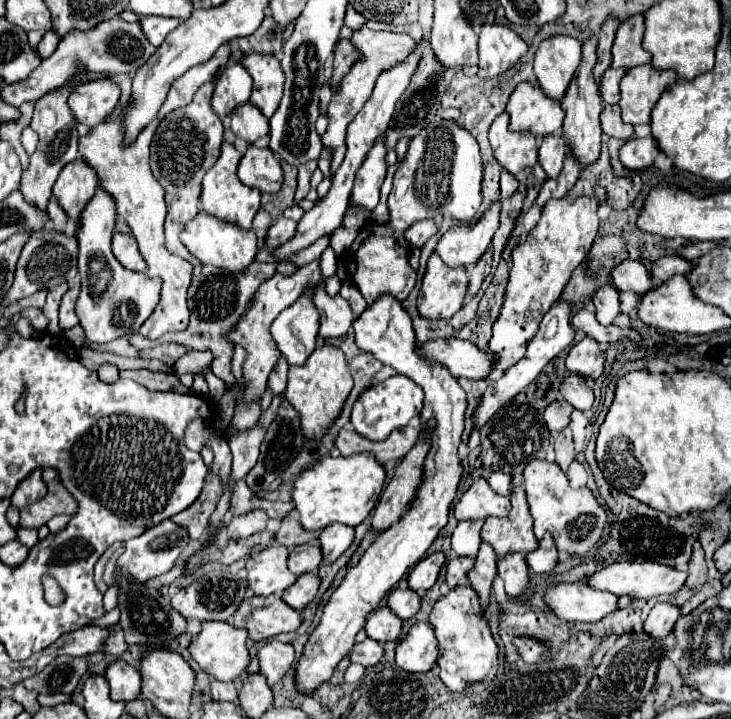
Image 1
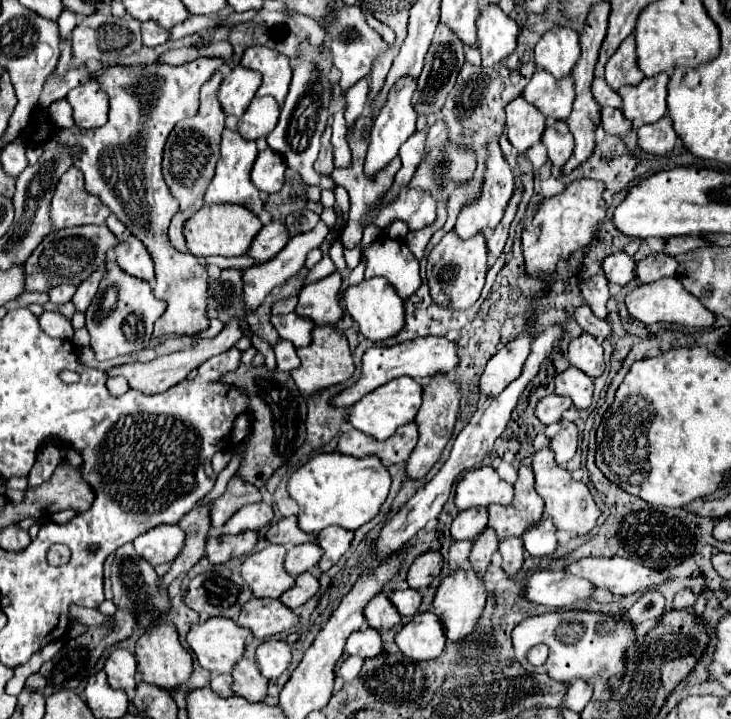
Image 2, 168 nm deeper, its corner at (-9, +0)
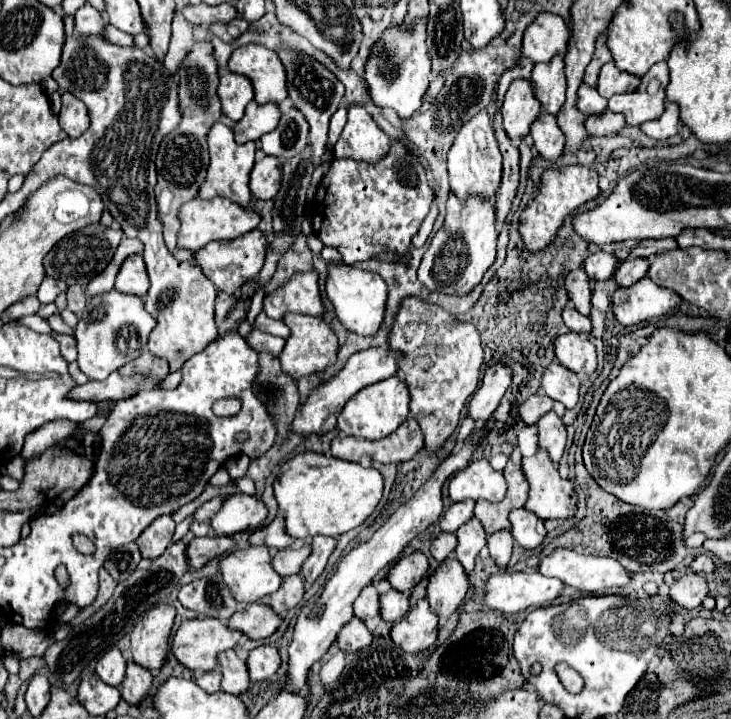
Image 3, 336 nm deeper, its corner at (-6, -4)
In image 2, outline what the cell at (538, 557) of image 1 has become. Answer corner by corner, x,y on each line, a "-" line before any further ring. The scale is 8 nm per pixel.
539,519
533,523
525,533
523,533
523,543
529,555
533,557
545,557
551,555
557,547
557,537
555,537
555,527
551,519

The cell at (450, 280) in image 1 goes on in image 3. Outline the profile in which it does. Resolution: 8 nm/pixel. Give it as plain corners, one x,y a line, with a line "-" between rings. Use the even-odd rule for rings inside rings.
450,193
444,227
434,235
428,251
422,257
422,263
418,267
418,281
430,291
446,295
468,295
482,281
484,273
496,259
496,237
494,205
490,201
482,203
474,197
462,205
-
458,251
464,251
464,255
460,255

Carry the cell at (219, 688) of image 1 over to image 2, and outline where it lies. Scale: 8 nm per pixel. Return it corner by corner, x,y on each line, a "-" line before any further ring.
221,673
221,675
213,675
209,687
221,695
221,697
229,697
233,691
231,691
231,683
233,683
233,677
229,673

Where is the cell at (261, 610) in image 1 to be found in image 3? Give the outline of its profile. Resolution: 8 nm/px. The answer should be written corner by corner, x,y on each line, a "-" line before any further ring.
250,603
230,617
228,627
246,633
250,639
264,639
270,637
280,623
282,617
276,615
272,607
266,607
264,603

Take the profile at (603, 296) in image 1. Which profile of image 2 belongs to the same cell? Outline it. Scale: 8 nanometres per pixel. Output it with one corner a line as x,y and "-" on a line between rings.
601,271
581,283
581,295
583,295
585,303
591,307
593,315
603,317
603,319
607,317
605,303
609,301
611,295
609,295
609,289
607,289
607,279

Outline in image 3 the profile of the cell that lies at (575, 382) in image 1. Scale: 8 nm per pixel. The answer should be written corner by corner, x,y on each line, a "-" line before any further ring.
552,363
542,377
542,391
554,401
564,403
566,409
574,409
578,405
580,385
580,377
560,363

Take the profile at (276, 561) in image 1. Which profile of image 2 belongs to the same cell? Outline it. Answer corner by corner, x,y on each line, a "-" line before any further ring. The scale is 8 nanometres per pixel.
267,545
263,551
243,557
241,577
255,597
277,599
285,589
293,587
293,577
289,577
283,567
285,551
283,545

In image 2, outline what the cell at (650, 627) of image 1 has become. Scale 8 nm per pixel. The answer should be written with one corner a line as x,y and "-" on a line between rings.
681,589
681,591
675,595
673,607
675,607
675,609
691,609
691,607
695,605
695,599
697,599
697,595
695,595
691,589

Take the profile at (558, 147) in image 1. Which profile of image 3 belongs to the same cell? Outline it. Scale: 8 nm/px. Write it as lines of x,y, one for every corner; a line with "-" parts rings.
542,111
534,125
530,127
530,135
534,139
536,151
546,159
546,161
556,161
564,153
564,135
556,123
556,117

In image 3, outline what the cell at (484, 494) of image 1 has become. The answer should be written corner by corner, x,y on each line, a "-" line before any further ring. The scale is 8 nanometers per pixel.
480,459
454,473
448,483
448,491
452,503
462,499
500,501
506,495
506,479
502,473
494,471
486,459

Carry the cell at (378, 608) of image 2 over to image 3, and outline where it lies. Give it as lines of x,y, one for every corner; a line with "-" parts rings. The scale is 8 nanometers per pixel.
368,585
362,589
360,597
354,601
354,615
362,621
380,619
378,607
380,607
380,595
378,595
374,585

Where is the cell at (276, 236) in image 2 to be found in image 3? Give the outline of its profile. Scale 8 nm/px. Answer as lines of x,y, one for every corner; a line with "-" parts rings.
260,229
248,231
240,239
234,239
230,243
208,243
202,247
202,251
196,251
196,265
202,267
204,275
224,293
232,295
236,289
242,287
242,283
254,279
266,261
266,249
268,249
268,235

